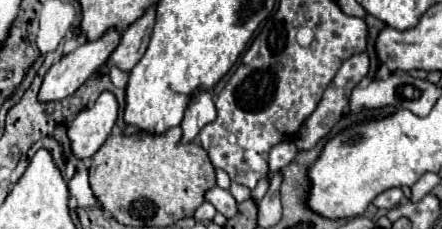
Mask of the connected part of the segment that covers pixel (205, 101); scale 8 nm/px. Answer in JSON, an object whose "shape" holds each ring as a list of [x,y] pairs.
{"shape":[[[201,91],[197,93],[187,109],[185,109],[185,117],[181,121],[181,129],[183,129],[183,141],[185,143],[191,143],[199,131],[211,123],[213,119],[217,117],[217,109],[215,109],[215,103],[213,103],[213,95],[209,91]]]}

